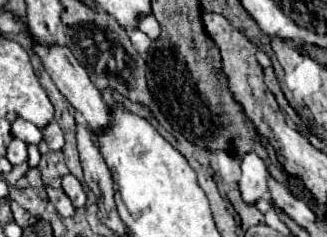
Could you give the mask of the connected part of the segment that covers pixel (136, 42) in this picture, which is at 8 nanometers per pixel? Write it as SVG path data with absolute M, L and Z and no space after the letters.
M135 29L135 31L131 33L131 43L133 43L133 47L135 47L139 53L145 53L145 51L149 49L149 45L151 45L151 39L149 39L145 33L141 33L139 29Z

